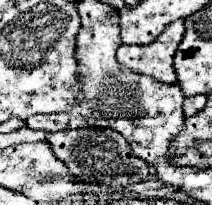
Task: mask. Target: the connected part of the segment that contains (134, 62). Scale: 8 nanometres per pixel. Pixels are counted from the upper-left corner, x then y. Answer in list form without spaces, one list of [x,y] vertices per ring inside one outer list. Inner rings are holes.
[[[176,19],[150,45],[122,45],[118,49],[118,61],[124,67],[130,67],[136,73],[150,75],[150,77],[154,77],[158,81],[164,81],[164,83],[176,83],[172,63],[174,63],[174,51],[178,49],[178,43],[182,41],[182,35],[184,35],[184,19]]]

